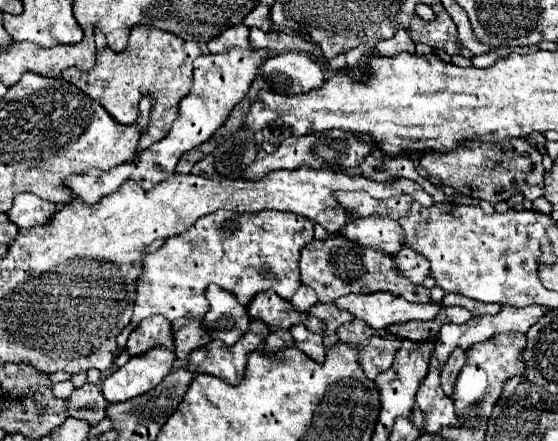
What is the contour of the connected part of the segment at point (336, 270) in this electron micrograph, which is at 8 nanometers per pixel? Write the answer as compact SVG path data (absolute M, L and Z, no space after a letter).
M339 233L329 235L325 241L309 241L309 245L305 245L301 251L299 267L303 285L311 287L321 303L333 303L335 299L349 293L375 291L389 291L413 303L431 303L431 289L405 281L405 277L393 269L393 255L381 253L381 249L365 249L365 245L353 245L353 241L343 239Z

